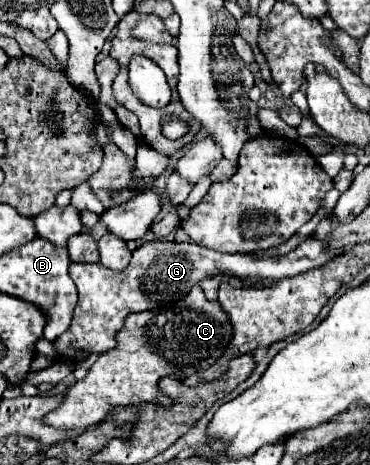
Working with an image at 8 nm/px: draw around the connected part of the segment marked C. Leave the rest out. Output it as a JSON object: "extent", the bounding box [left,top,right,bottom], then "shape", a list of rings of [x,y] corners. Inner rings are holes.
{"extent":[43,286,233,430],"shape":[[[195,286],[189,296],[155,310],[129,316],[125,320],[125,328],[117,334],[117,348],[101,354],[87,372],[87,378],[75,382],[67,390],[63,404],[49,412],[43,420],[63,430],[85,430],[89,426],[101,424],[115,406],[145,402],[159,402],[165,406],[175,404],[173,398],[159,390],[159,380],[169,374],[187,378],[213,366],[223,356],[231,338],[233,326],[221,304],[217,300],[209,302],[203,294],[203,288]]]}

